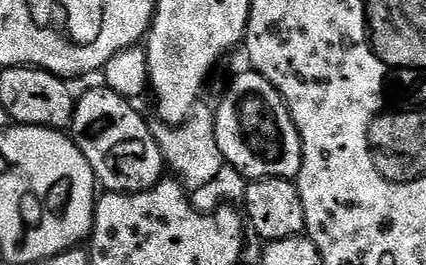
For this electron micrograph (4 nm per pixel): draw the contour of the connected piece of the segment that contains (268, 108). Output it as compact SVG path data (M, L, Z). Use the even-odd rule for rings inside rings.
M245 71L226 89L214 113L215 133L225 164L247 179L297 178L302 166L302 140L278 89L264 75Z

